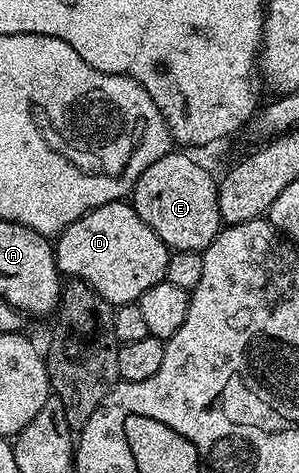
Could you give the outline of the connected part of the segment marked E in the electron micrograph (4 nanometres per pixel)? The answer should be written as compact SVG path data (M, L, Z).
M171 152L160 156L156 164L148 164L144 172L136 180L132 191L132 205L134 211L160 236L160 240L171 251L175 250L197 250L199 252L206 250L212 240L216 240L219 230L224 223L220 216L220 204L218 203L218 182L213 178L200 163L194 158L189 158L189 153Z

